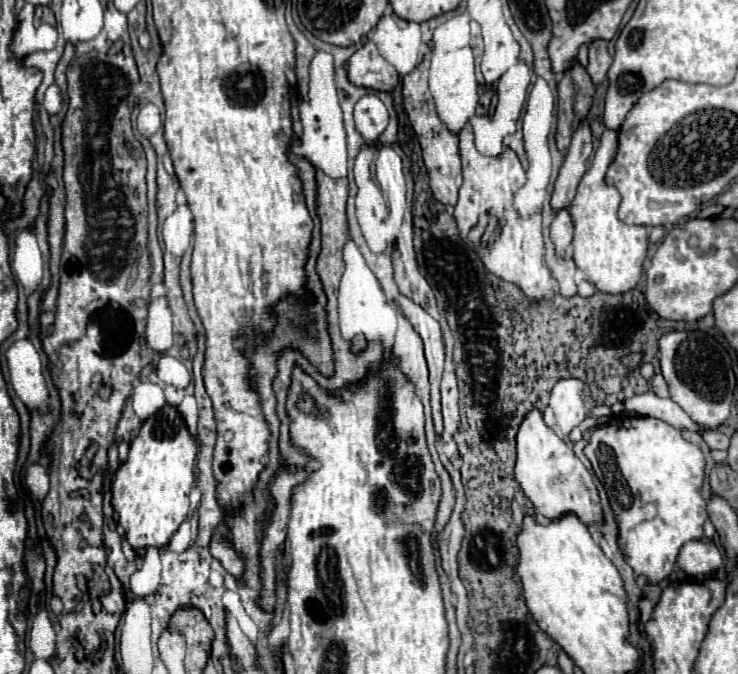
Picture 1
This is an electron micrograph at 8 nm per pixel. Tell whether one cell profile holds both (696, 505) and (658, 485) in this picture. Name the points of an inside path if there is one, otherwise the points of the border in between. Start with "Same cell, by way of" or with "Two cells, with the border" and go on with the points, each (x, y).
Same cell, by way of (674, 495)

